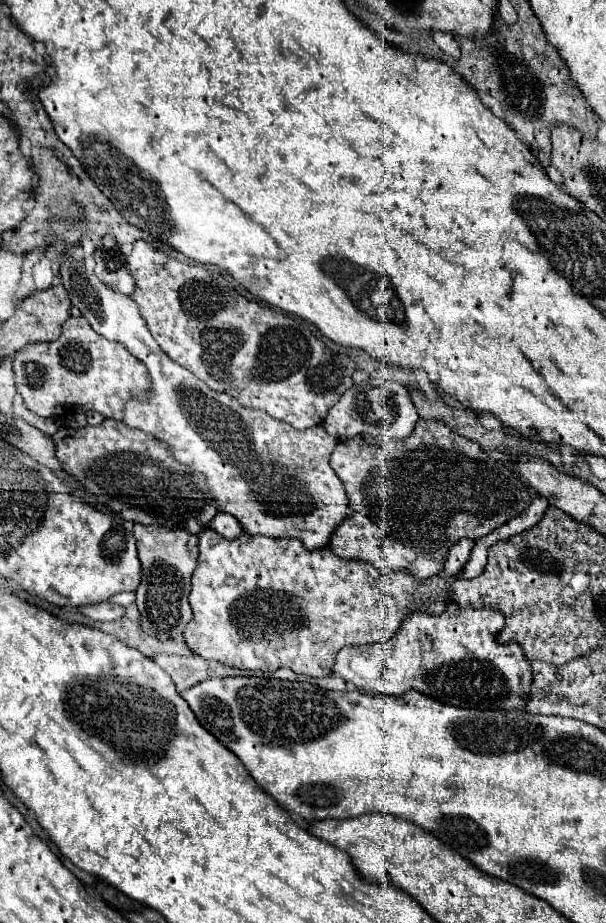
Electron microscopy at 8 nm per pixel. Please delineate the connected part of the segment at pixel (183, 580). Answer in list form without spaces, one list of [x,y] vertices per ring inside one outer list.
[[[134,524],[134,536],[136,536],[136,546],[138,546],[138,558],[142,562],[142,582],[136,590],[140,626],[150,636],[158,636],[160,640],[174,640],[174,634],[182,634],[184,626],[188,626],[188,622],[192,620],[188,594],[190,594],[190,580],[194,574],[192,570],[198,562],[198,538],[194,538],[178,528],[168,530],[168,528],[144,526],[144,524]]]

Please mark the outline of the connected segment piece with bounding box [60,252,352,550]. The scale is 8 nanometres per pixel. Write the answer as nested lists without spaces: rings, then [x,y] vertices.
[[[66,252],[60,254],[60,278],[70,296],[70,302],[80,308],[90,326],[104,338],[124,344],[148,368],[152,380],[150,400],[130,400],[126,404],[124,422],[132,428],[140,428],[156,436],[158,440],[164,440],[166,444],[170,444],[178,462],[202,472],[208,478],[208,488],[216,496],[220,512],[232,514],[248,534],[264,534],[270,538],[300,538],[308,550],[328,546],[332,532],[352,514],[344,486],[330,468],[330,454],[334,452],[338,440],[326,434],[322,424],[306,430],[296,430],[282,420],[270,418],[270,414],[262,410],[242,408],[240,402],[230,394],[210,390],[210,386],[206,386],[200,378],[190,374],[180,364],[172,362],[160,350],[156,340],[150,336],[144,318],[138,316],[138,306],[132,302],[130,296],[106,288],[106,284],[102,284],[82,260],[74,260]]]

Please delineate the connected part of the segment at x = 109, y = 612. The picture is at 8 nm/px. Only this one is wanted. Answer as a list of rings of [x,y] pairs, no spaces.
[[[102,602],[102,604],[94,604],[94,606],[82,606],[78,608],[82,614],[86,614],[92,620],[120,620],[126,610],[124,606],[112,604],[112,602]]]

